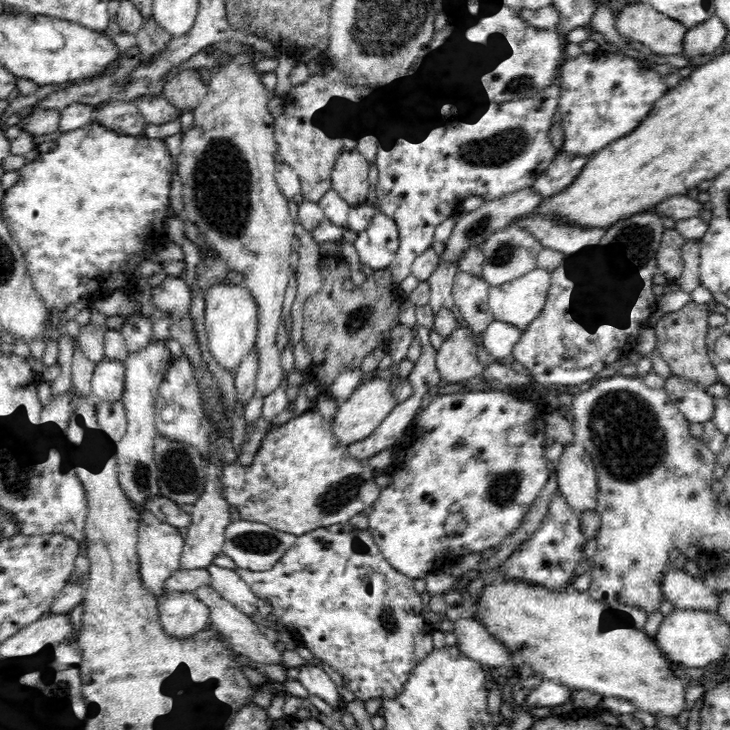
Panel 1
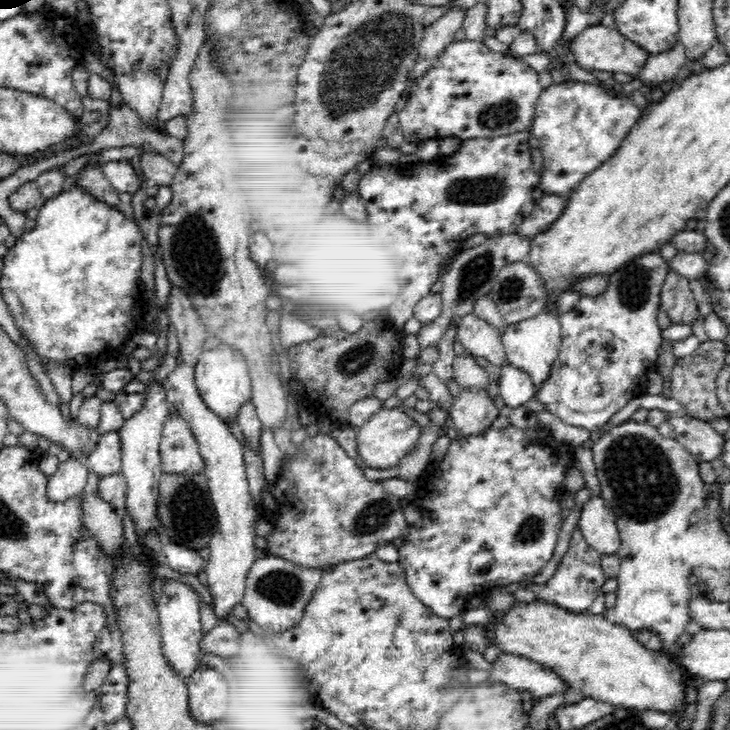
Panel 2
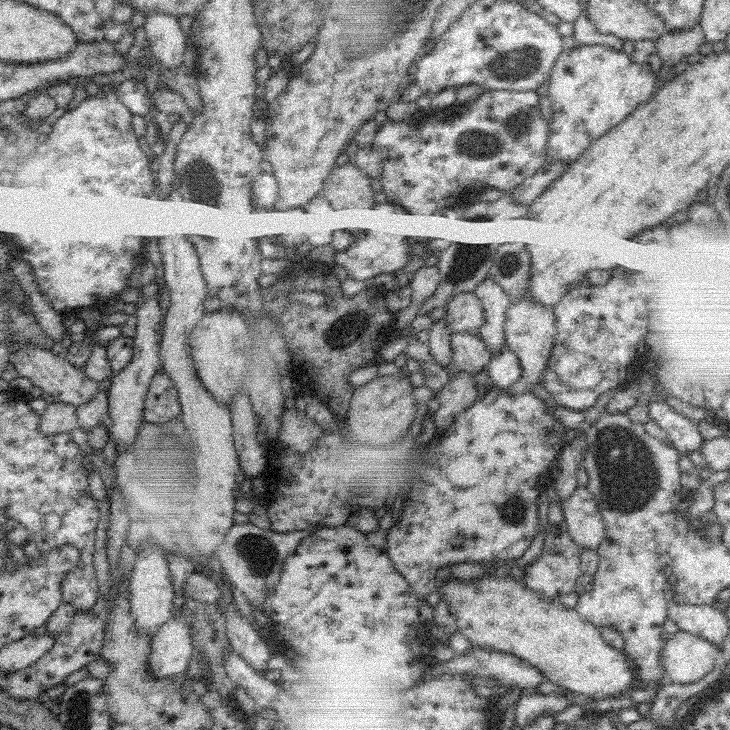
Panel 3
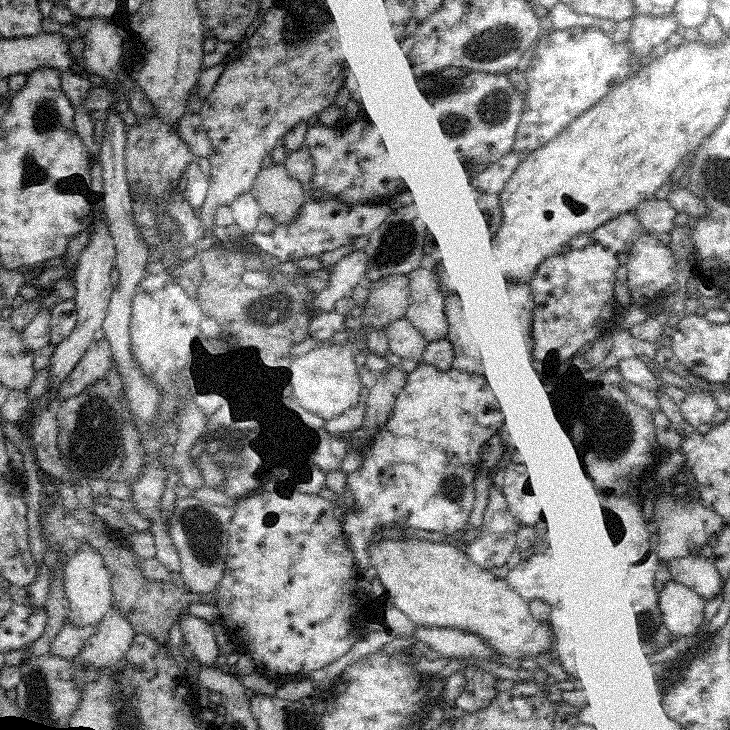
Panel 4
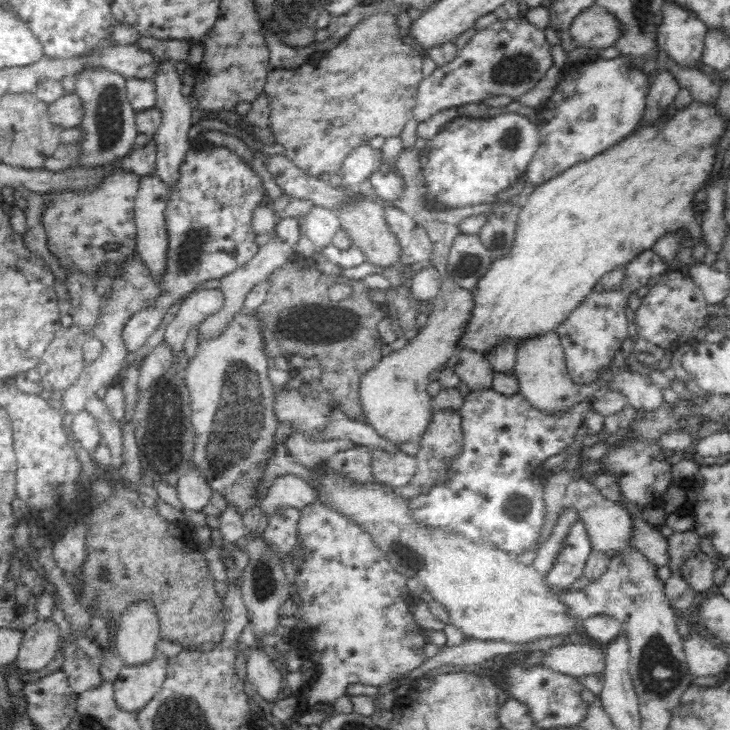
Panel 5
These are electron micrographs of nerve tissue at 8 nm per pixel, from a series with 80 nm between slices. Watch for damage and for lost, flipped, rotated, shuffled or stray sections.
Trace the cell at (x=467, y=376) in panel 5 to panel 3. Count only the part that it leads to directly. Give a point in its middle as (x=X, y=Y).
(x=469, y=353)

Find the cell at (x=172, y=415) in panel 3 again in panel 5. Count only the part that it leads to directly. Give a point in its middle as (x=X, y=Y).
(x=158, y=361)

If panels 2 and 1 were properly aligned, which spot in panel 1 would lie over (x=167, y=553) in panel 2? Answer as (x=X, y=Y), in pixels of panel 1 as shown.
(x=150, y=501)

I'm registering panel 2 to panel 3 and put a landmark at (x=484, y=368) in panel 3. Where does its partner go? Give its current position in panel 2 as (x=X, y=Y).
(x=492, y=396)

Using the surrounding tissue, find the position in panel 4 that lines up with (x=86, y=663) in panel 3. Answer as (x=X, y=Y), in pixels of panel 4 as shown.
(x=37, y=639)

